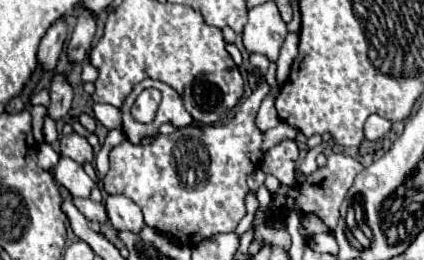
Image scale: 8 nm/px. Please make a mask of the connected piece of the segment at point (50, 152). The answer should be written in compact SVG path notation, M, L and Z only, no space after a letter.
M43 143L37 150L37 166L48 171L52 167L56 166L59 160L59 154L49 146L48 143Z

